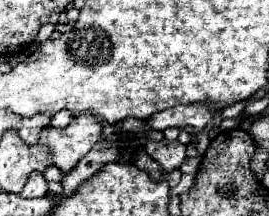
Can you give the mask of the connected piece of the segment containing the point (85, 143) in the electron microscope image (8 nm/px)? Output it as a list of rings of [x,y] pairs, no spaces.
[[[91,114],[73,116],[65,130],[43,128],[39,142],[51,150],[53,164],[61,172],[69,172],[95,146],[101,134],[101,124]]]

